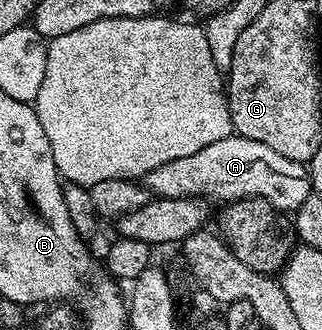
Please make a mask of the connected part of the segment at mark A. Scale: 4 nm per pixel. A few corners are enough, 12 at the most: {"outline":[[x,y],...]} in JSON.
{"outline":[[233,134],[150,170],[153,197],[265,200],[292,214],[306,188],[278,150]]}

